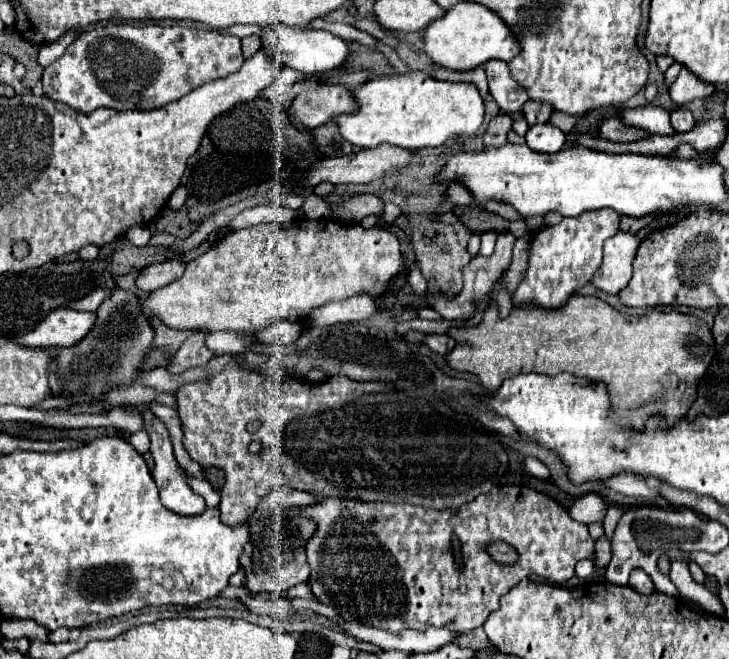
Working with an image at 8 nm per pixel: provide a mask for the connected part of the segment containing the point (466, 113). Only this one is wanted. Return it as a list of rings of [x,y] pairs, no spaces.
[[[407,72],[397,76],[373,76],[365,84],[351,90],[357,110],[353,114],[335,116],[335,124],[339,126],[339,134],[353,146],[359,148],[375,148],[379,144],[393,144],[407,150],[425,148],[425,146],[441,146],[451,136],[473,136],[483,124],[483,98],[475,84],[465,82],[443,82],[435,80],[425,72]]]

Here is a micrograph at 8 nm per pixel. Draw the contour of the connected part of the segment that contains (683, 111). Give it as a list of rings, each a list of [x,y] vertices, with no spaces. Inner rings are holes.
[[[677,108],[675,112],[671,112],[671,122],[675,132],[689,132],[695,126],[695,118],[687,108]]]

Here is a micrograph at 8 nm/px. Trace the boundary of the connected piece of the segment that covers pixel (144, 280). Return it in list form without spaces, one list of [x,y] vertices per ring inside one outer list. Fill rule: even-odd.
[[[179,260],[151,264],[139,272],[135,284],[137,284],[137,288],[141,288],[145,292],[153,292],[153,290],[163,288],[163,286],[171,284],[173,280],[177,280],[183,274],[183,270],[185,270],[185,264],[181,264]]]

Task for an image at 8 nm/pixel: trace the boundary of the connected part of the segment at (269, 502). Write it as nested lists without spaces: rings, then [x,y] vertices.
[[[281,486],[281,488],[271,490],[253,510],[253,514],[247,518],[249,542],[245,544],[239,564],[243,566],[247,574],[245,586],[253,594],[255,592],[287,592],[295,584],[307,582],[309,564],[305,558],[305,546],[307,546],[307,540],[315,532],[315,524],[313,520],[297,514],[297,510],[309,504],[317,504],[317,500],[319,496],[315,494]]]

